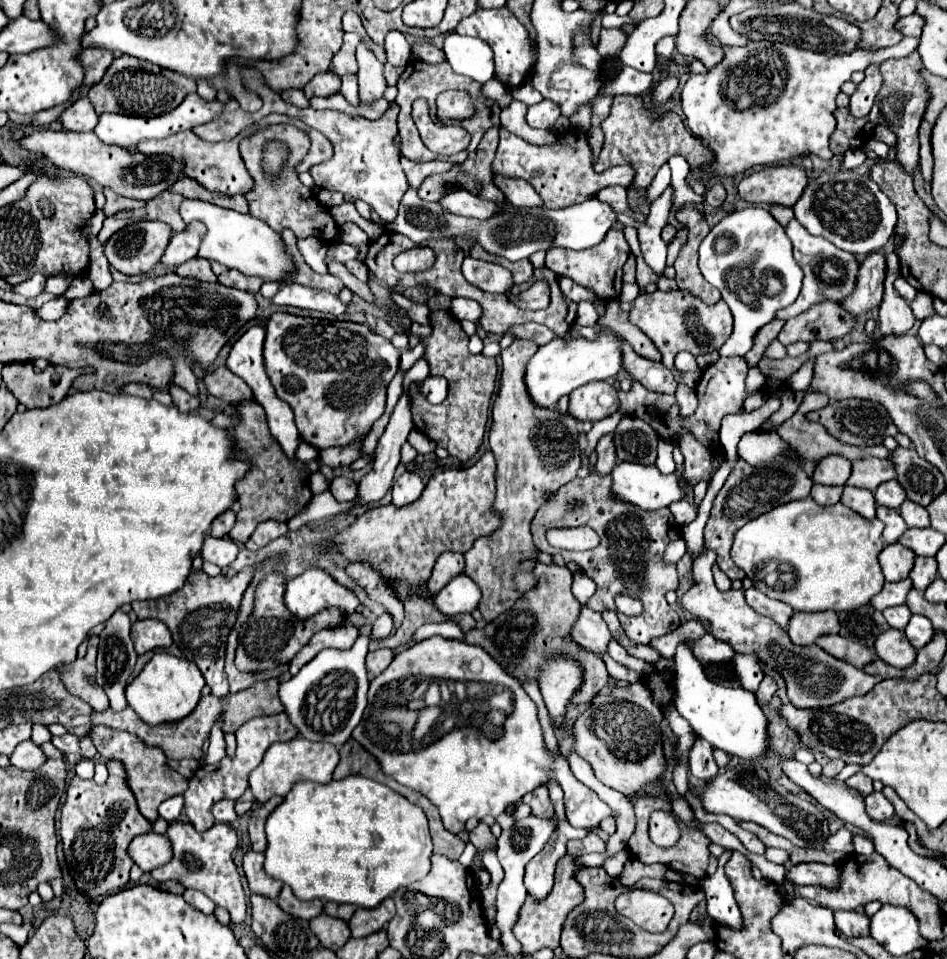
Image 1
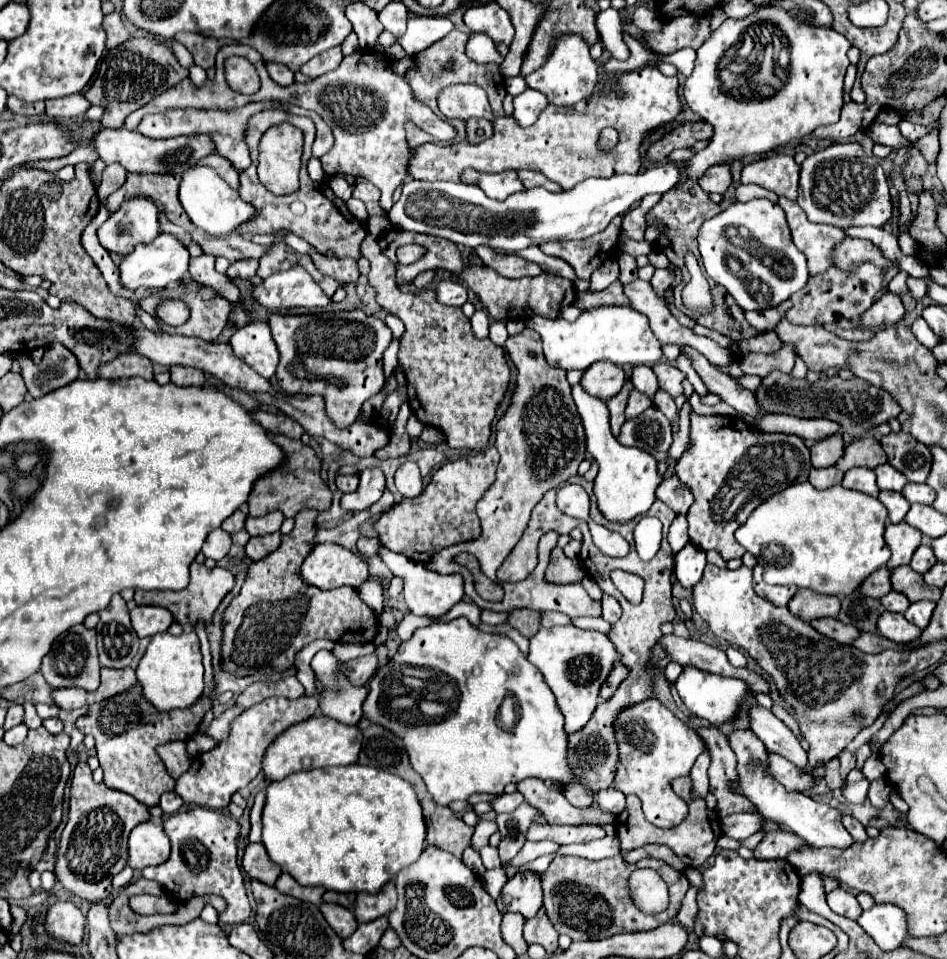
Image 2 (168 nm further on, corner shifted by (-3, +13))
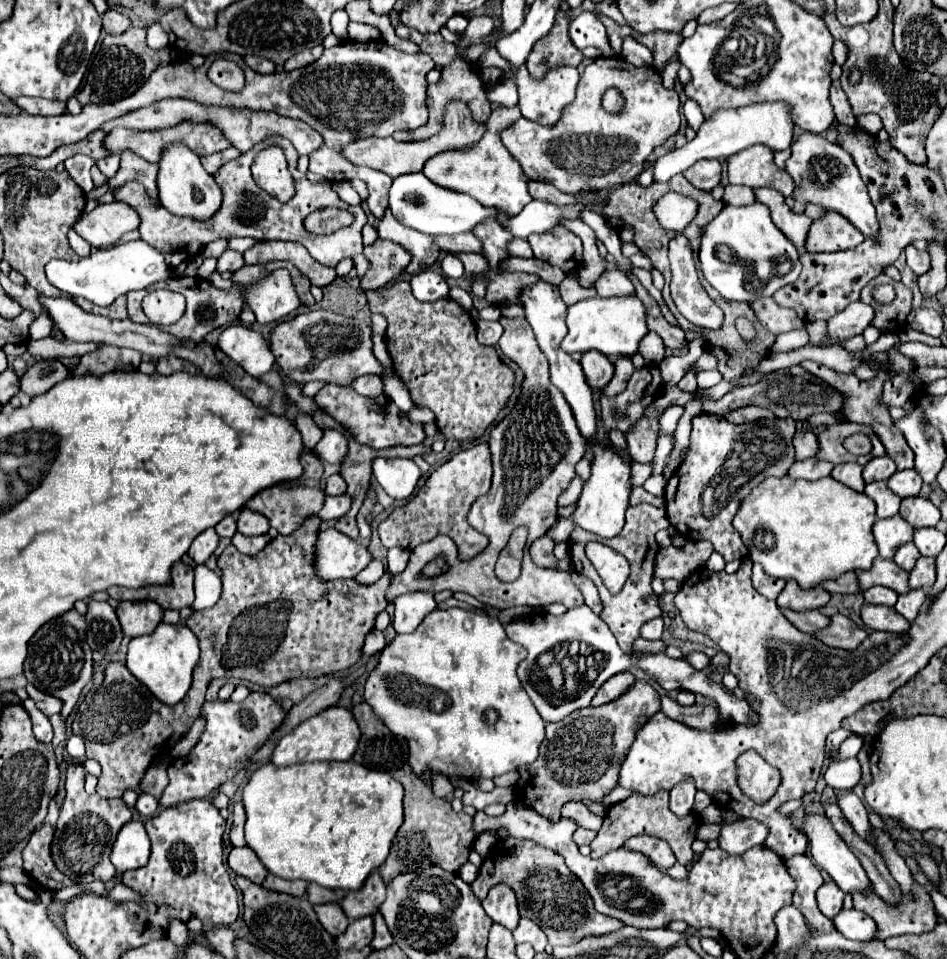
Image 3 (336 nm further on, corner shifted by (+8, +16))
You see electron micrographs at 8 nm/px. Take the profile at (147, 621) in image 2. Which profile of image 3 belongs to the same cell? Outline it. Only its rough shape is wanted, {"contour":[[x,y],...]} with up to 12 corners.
{"contour":[[119,602],[125,636],[153,634],[163,618],[155,602]]}

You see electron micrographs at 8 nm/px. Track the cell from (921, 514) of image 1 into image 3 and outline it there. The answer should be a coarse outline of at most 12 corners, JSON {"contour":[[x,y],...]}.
{"contour":[[915,470],[895,472],[889,488],[901,496],[919,496],[923,486]]}

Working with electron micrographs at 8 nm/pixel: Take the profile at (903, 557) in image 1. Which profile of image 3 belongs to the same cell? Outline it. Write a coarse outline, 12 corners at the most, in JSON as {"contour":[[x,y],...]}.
{"contour":[[899,514],[873,524],[881,558],[913,540],[913,526]]}

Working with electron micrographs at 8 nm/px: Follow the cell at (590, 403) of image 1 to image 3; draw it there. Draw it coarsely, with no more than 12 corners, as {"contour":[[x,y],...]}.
{"contour":[[585,352],[579,362],[593,392],[613,378],[613,364],[599,352]]}

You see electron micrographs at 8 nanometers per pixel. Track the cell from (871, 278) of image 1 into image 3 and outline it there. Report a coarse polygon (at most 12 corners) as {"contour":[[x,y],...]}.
{"contour":[[843,216],[813,222],[807,252],[839,252],[863,242]]}

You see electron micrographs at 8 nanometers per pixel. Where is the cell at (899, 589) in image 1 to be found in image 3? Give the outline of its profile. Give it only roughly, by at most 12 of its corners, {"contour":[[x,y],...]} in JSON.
{"contour":[[855,572],[827,580],[823,588],[831,594],[861,592]]}

